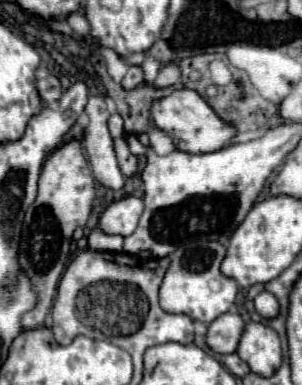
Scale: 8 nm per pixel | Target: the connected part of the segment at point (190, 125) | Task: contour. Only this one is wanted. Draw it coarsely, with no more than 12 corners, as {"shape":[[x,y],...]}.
{"shape":[[192,89],[152,107],[152,119],[186,153],[224,147],[236,129]]}

